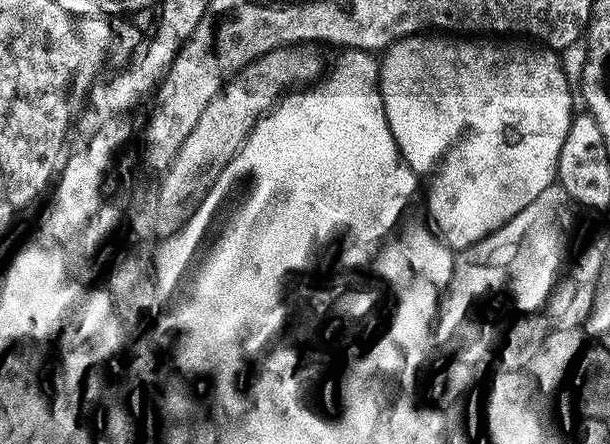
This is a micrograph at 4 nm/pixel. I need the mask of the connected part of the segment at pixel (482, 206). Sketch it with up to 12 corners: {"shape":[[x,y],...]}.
{"shape":[[415,35],[388,127],[461,251],[555,184],[561,56]]}

